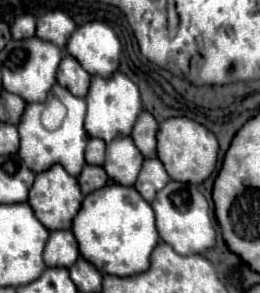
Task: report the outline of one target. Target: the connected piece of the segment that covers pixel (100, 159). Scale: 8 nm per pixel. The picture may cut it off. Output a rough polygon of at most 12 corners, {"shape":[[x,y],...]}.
{"shape":[[90,138],[86,146],[86,162],[104,164],[104,142]]}

